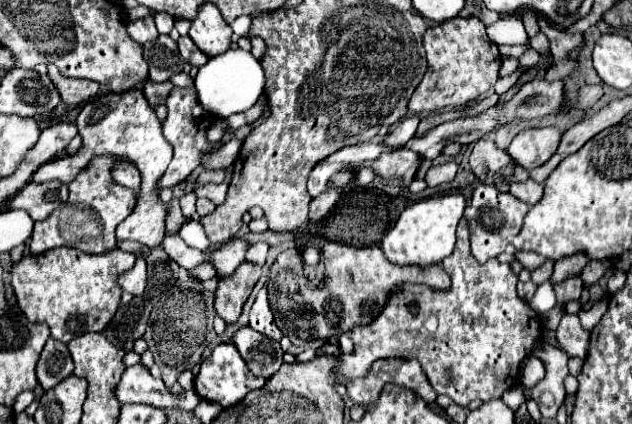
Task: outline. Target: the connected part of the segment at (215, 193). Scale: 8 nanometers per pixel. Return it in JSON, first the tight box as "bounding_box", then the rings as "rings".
{"bounding_box":[195,165,233,206],"rings":[[[233,165],[226,168],[226,178],[221,184],[211,184],[211,182],[199,184],[199,186],[195,188],[195,194],[197,194],[199,198],[207,198],[207,200],[211,200],[215,206],[219,206],[221,202],[225,202],[225,192],[227,192],[232,175]]]}

